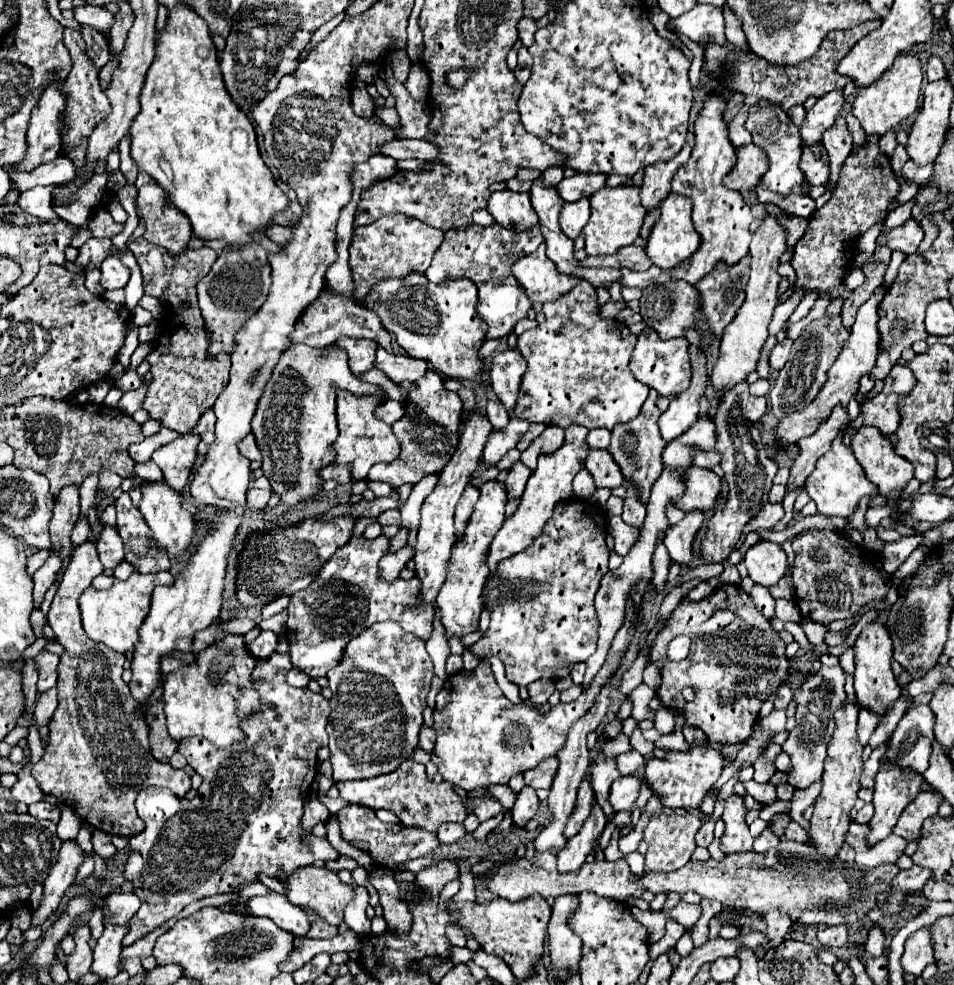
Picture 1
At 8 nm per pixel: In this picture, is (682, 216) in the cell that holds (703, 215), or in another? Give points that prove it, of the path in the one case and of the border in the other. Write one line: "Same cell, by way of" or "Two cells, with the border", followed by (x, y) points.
Two cells, with the border (668, 269), (673, 269), (684, 263), (685, 260), (691, 259), (701, 243), (700, 234), (697, 234), (693, 226), (692, 200), (689, 197), (671, 192)

